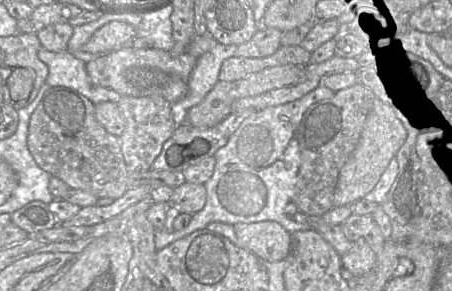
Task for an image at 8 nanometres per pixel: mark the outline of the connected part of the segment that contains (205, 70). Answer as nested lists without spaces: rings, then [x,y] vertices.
[[[218,41],[196,62],[188,82],[188,94],[171,104],[171,112],[176,125],[186,122],[190,108],[199,104],[219,80],[223,62],[235,56],[238,45],[224,45]]]

